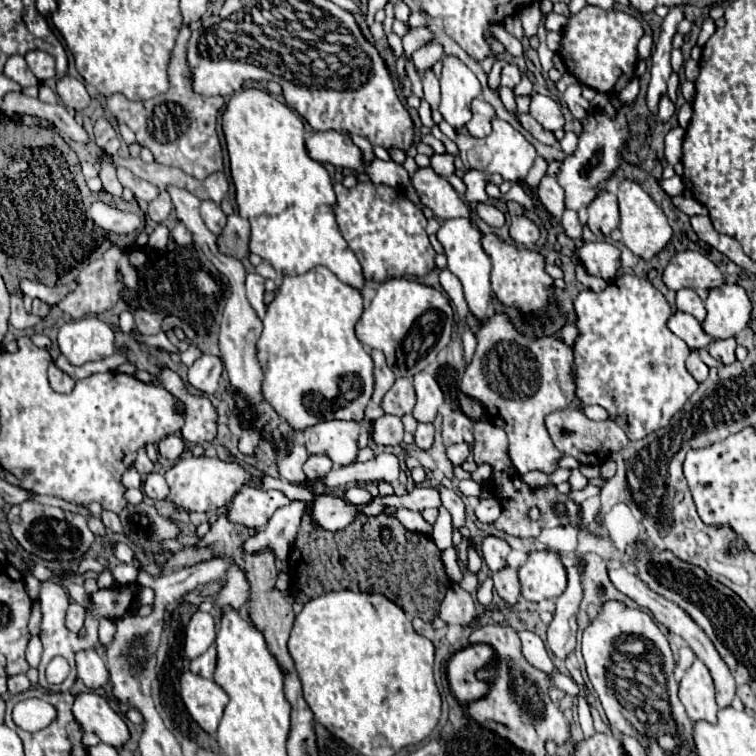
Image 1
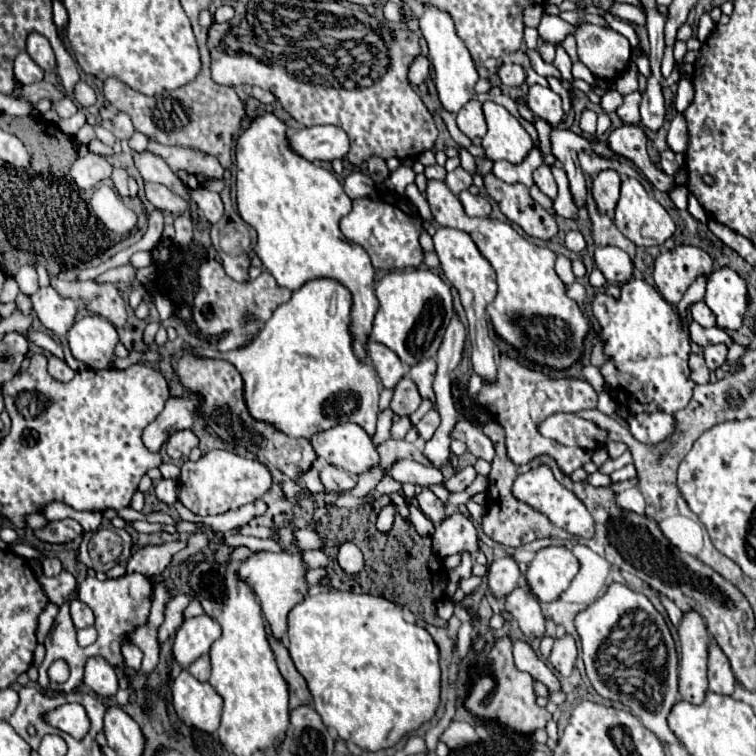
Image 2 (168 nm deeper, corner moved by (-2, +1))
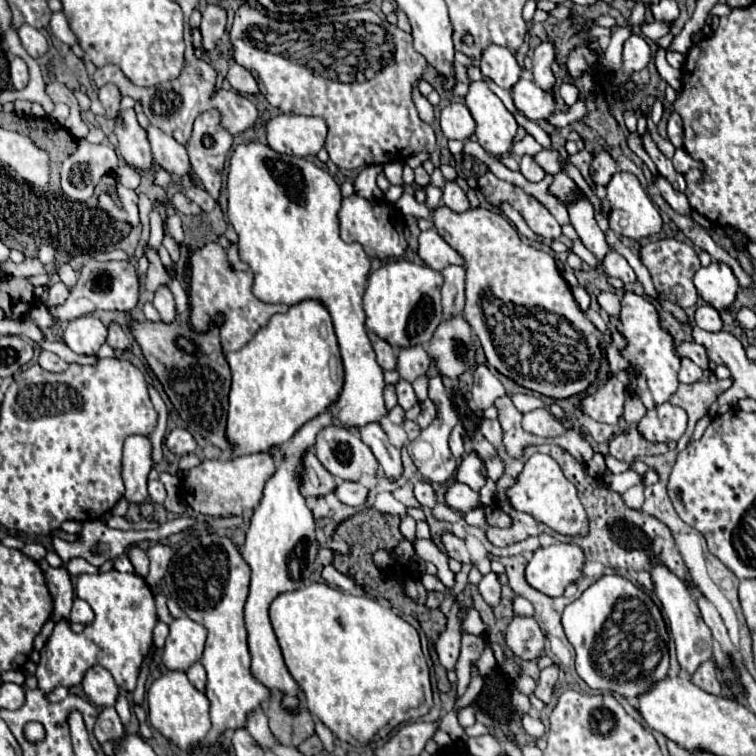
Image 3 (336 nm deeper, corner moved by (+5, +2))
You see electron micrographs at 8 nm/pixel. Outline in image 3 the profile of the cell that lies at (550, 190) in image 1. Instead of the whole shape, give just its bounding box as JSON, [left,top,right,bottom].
[520,155,544,181]

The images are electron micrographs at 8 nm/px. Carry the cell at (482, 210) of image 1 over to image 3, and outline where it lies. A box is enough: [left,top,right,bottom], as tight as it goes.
[442,183,470,213]

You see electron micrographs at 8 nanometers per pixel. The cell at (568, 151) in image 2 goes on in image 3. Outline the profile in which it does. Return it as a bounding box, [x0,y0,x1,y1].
[568,193,610,263]

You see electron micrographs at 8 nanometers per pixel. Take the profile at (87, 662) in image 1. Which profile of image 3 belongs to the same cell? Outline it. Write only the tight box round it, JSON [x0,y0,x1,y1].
[82,665,118,707]

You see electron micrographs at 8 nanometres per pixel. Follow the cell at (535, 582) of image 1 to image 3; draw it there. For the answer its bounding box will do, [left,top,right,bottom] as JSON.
[526,543,584,597]

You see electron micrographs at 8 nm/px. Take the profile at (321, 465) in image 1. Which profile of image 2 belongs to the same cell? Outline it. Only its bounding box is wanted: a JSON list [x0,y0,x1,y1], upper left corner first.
[319,466,355,492]

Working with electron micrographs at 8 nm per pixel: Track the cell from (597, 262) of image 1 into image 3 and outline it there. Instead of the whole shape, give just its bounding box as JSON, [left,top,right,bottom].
[602,251,636,283]

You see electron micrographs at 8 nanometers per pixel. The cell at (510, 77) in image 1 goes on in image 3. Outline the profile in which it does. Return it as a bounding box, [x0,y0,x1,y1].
[480,45,520,91]

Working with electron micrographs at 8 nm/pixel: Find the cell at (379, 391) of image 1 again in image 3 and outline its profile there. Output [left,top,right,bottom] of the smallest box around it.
[368,333,396,371]

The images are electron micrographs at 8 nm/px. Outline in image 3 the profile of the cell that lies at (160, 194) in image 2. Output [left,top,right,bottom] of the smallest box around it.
[170,193,202,215]

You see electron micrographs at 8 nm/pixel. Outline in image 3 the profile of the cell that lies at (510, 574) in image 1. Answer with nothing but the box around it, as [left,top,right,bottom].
[506,617,544,661]

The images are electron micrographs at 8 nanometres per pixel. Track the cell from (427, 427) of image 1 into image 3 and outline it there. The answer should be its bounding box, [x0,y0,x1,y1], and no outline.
[418,399,436,429]

